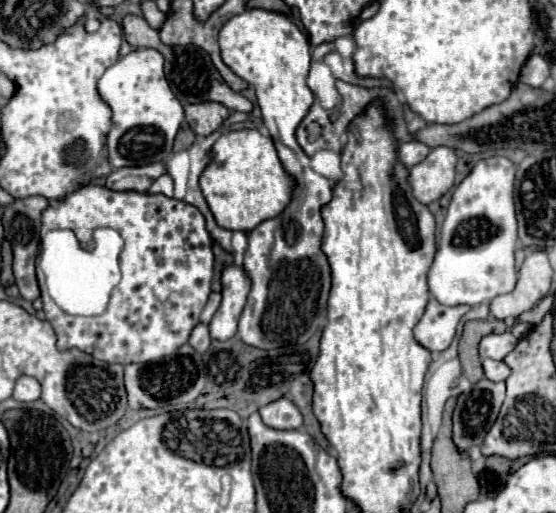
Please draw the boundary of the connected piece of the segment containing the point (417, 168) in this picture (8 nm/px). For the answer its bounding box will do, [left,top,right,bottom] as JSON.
[408,147,456,205]

